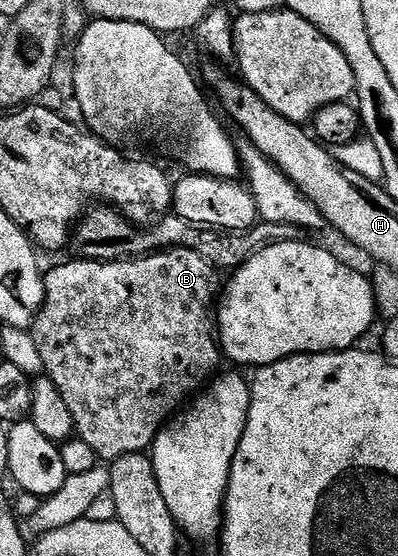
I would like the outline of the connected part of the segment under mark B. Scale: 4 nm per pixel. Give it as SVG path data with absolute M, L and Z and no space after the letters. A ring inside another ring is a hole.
M170 247L167 251L148 253L133 259L97 259L76 258L76 263L63 263L49 270L43 277L43 307L29 328L37 350L41 353L46 378L57 385L57 393L65 400L69 413L73 413L75 435L94 449L103 461L114 461L126 455L141 455L155 442L156 435L164 425L220 370L221 348L217 342L217 319L213 308L221 291L220 272L211 266L211 262L201 253L184 247Z

